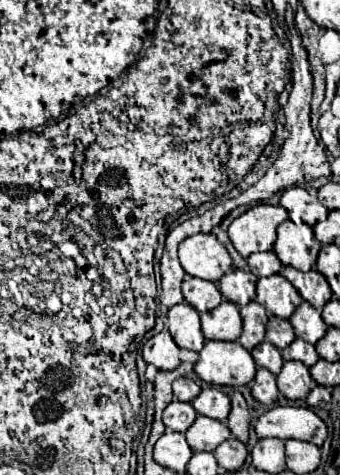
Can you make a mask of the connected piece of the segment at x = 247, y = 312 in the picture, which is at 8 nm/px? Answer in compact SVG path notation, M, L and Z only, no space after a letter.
M250 302L246 306L240 308L242 320L244 320L244 330L242 336L238 338L238 342L246 348L252 350L254 346L258 346L264 340L264 332L266 332L266 310L264 306L260 306L258 302Z

